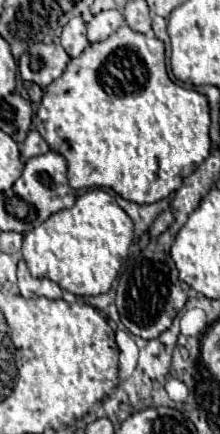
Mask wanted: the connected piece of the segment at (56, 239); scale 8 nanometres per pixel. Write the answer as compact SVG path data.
M95 188L95 190L89 190L83 196L79 196L73 208L55 212L41 226L37 226L29 234L25 234L23 258L27 260L31 276L35 276L35 278L47 276L53 282L57 282L63 290L76 296L97 296L111 288L111 284L121 268L121 260L127 258L127 254L129 254L131 240L133 240L133 222L127 216L127 212L115 202L115 198L111 194Z

